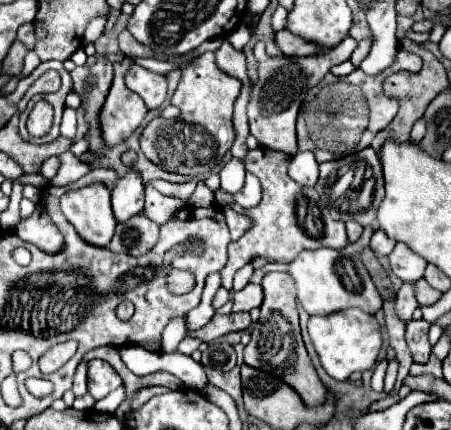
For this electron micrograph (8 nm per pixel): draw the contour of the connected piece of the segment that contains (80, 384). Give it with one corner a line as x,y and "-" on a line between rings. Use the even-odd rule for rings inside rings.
80,362
76,368
76,376
74,376
74,386
72,392
76,394
76,398
86,394
86,362

